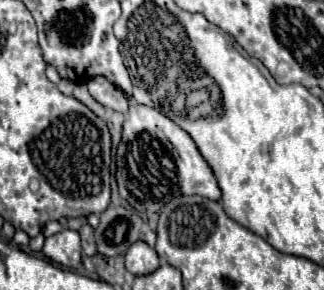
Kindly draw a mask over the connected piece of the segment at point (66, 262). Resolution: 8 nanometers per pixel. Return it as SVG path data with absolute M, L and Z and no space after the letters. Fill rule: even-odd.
M65 228L65 230L53 234L51 238L45 240L43 254L65 268L79 268L81 258L83 258L79 232Z

